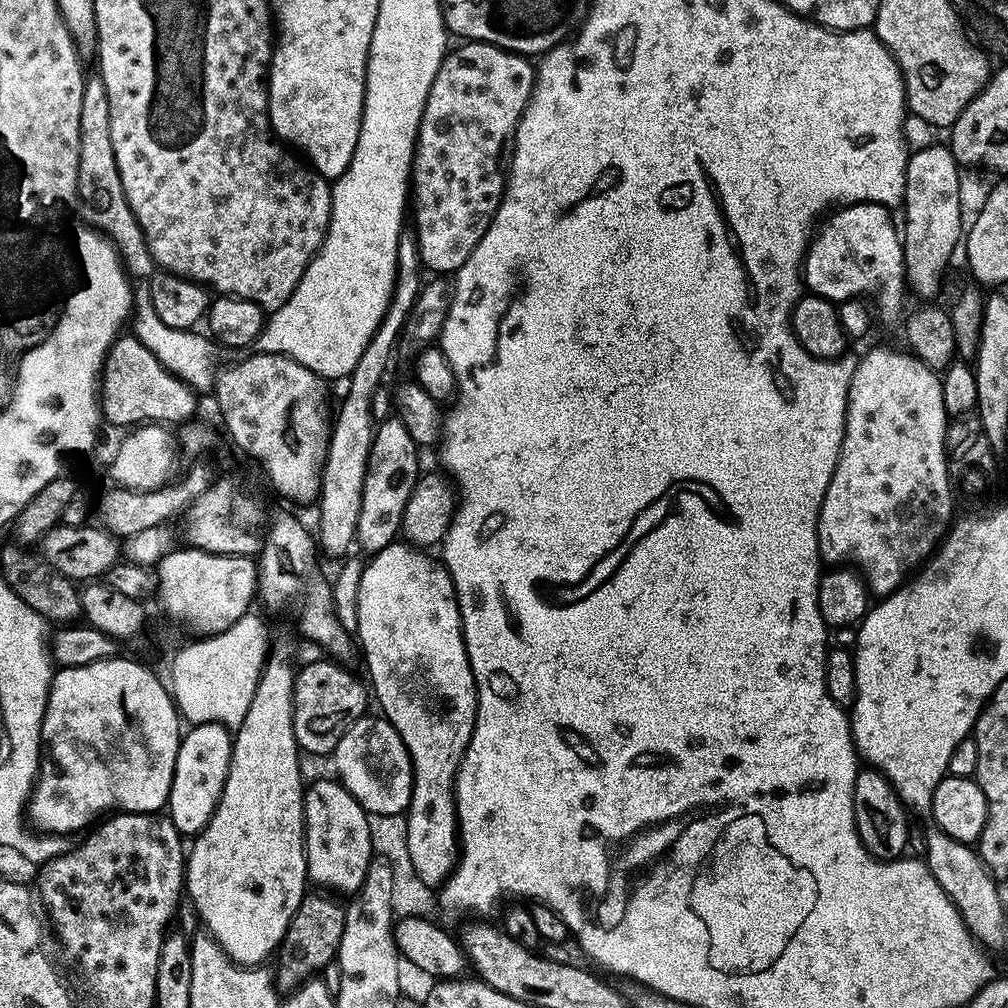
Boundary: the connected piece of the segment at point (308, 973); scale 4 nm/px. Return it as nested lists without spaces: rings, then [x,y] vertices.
[[[305,895],[304,901],[298,906],[298,914],[294,914],[284,935],[284,943],[278,952],[280,965],[274,968],[276,987],[281,993],[287,994],[299,988],[305,980],[323,973],[324,968],[337,959],[346,908],[343,903],[331,900],[336,899],[331,895],[320,895],[324,896]]]

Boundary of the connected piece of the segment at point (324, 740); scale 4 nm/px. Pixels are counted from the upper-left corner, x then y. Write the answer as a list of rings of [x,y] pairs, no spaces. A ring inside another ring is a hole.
[[[325,658],[301,667],[293,677],[294,734],[296,744],[303,753],[326,756],[334,748],[357,719],[367,713],[370,694],[364,685],[341,663]]]

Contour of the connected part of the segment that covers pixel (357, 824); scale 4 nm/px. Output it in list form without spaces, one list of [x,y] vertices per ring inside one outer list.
[[[339,779],[316,780],[304,790],[304,853],[308,863],[308,878],[314,885],[321,884],[321,889],[355,894],[360,891],[364,879],[372,865],[374,853],[371,846],[370,829],[367,826],[368,813],[359,801],[343,787]]]

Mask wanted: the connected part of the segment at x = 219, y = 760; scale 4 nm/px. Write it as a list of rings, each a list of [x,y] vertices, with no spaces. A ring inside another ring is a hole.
[[[216,723],[198,724],[183,733],[166,812],[172,825],[185,837],[192,838],[199,834],[220,805],[220,795],[232,757],[233,739],[233,733],[229,729]]]

